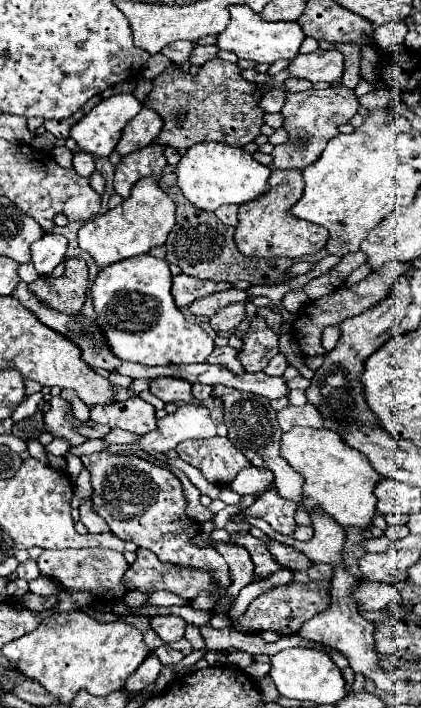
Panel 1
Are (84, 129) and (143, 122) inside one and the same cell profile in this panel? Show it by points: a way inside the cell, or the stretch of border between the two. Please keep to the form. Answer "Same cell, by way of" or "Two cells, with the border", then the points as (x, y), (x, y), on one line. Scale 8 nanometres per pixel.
Two cells, with the border (114, 150), (115, 146), (117, 146), (117, 142), (119, 142), (119, 138), (121, 138), (123, 128), (127, 125), (127, 122), (130, 122), (144, 107)

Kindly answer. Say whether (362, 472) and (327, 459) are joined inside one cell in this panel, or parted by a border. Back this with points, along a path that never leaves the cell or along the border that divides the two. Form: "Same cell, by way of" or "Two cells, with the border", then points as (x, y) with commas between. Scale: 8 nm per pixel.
Same cell, by way of (353, 467)

